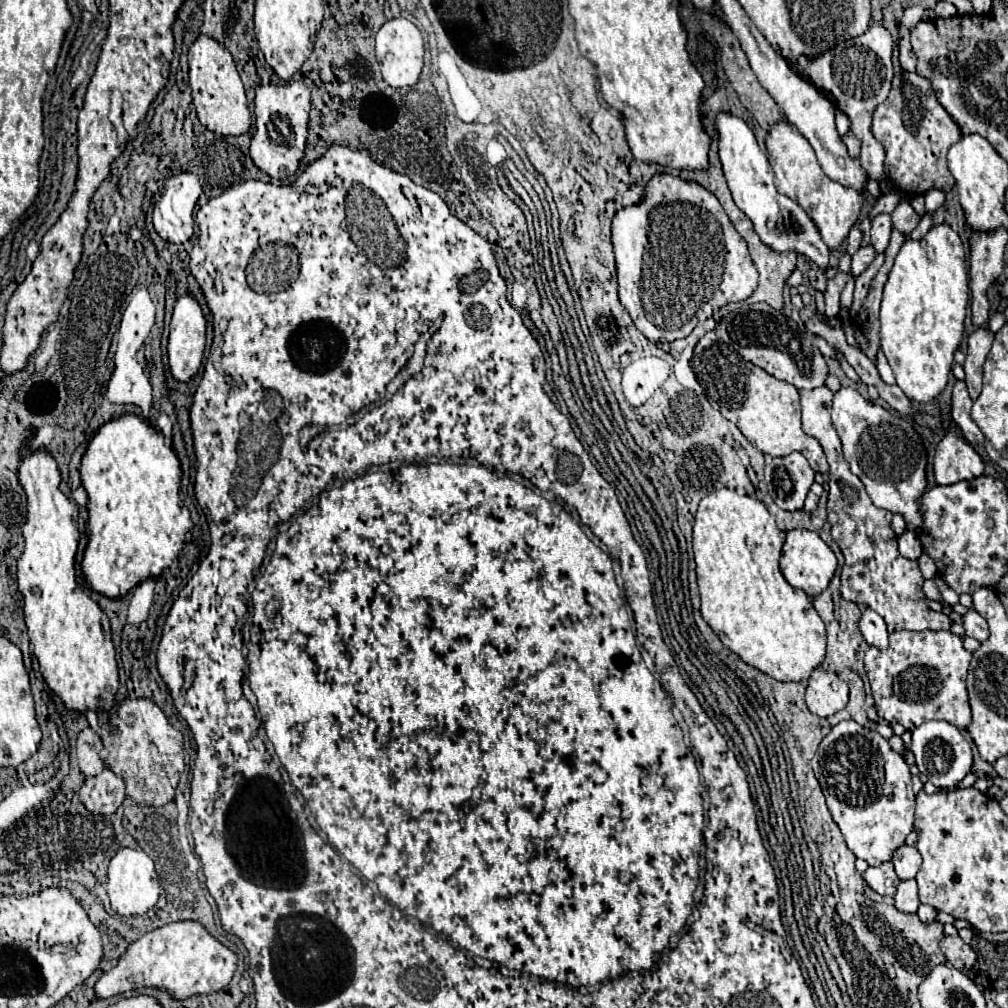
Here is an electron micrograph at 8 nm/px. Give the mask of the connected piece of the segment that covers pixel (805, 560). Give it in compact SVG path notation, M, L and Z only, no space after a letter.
M791 530L791 532L787 532L787 540L783 544L783 554L781 554L781 572L793 588L801 588L807 596L815 598L829 586L829 582L835 574L835 568L837 568L835 554L819 538L817 532L811 532L811 530Z

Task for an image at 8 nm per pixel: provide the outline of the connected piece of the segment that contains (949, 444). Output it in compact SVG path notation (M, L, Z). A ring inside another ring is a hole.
M947 434L935 450L933 474L937 484L955 484L983 474L983 460L971 444Z

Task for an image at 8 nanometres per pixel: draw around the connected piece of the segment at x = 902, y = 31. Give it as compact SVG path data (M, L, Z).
M901 24L899 26L899 60L901 60L901 68L907 72L915 72L915 54L911 48L911 40L909 40L909 30Z

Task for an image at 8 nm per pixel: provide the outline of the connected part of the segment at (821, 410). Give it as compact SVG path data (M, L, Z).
M827 386L813 390L799 390L801 394L801 424L807 436L813 436L829 462L829 500L827 514L831 524L831 536L839 544L845 564L841 572L841 594L843 598L861 606L875 608L885 622L889 632L897 630L949 630L951 620L941 612L933 612L925 604L921 590L923 576L917 562L907 560L897 550L897 534L891 530L891 512L873 506L865 492L863 482L851 472L843 458L841 440L831 424L831 400L833 392Z

